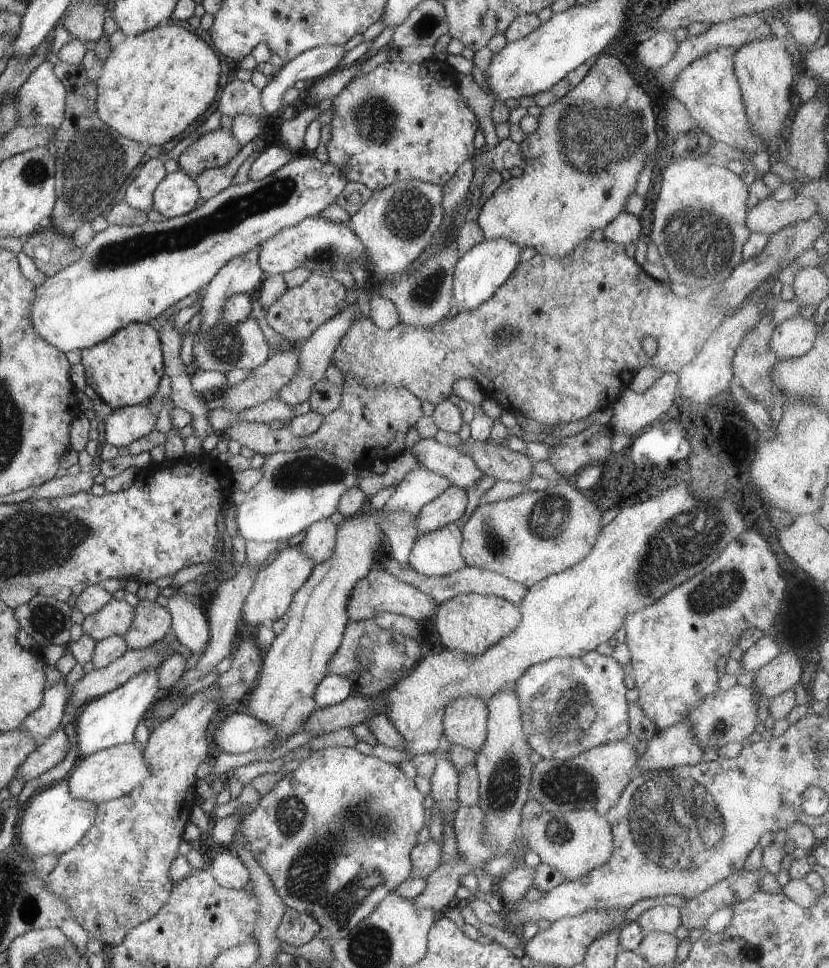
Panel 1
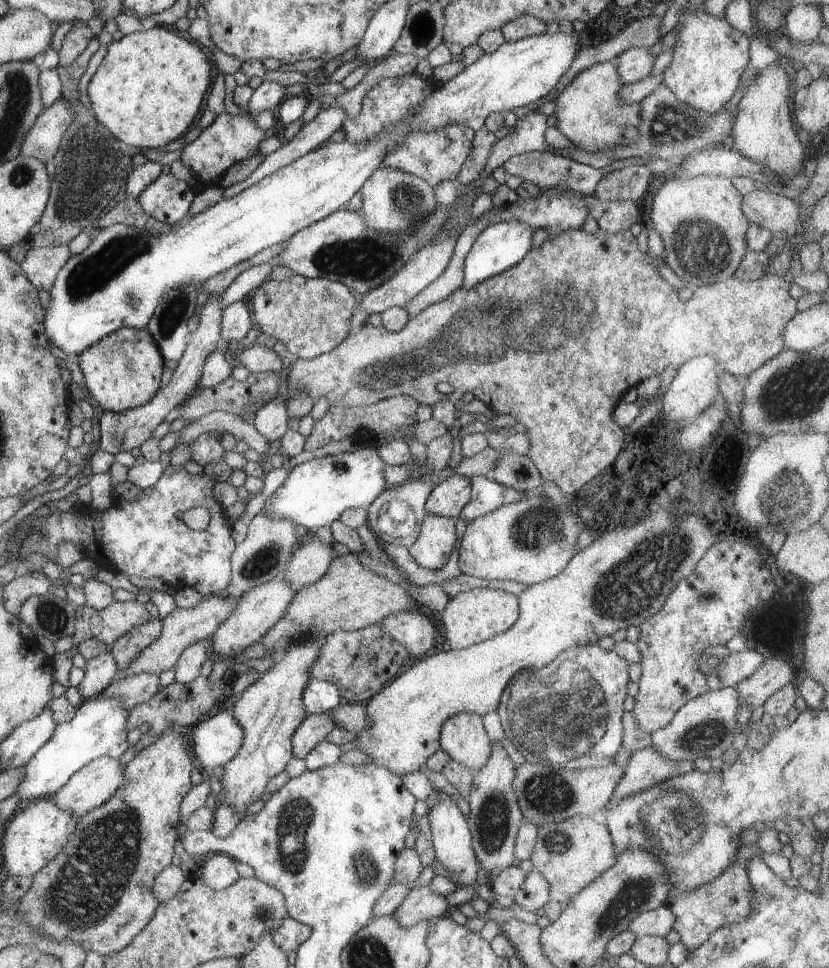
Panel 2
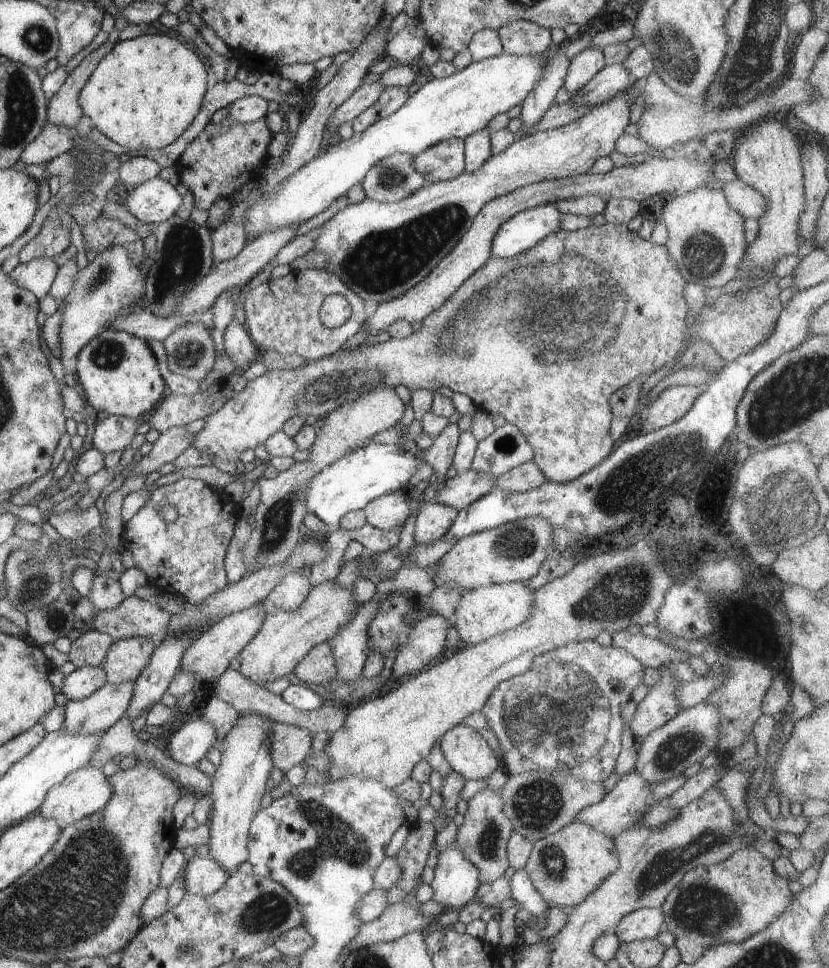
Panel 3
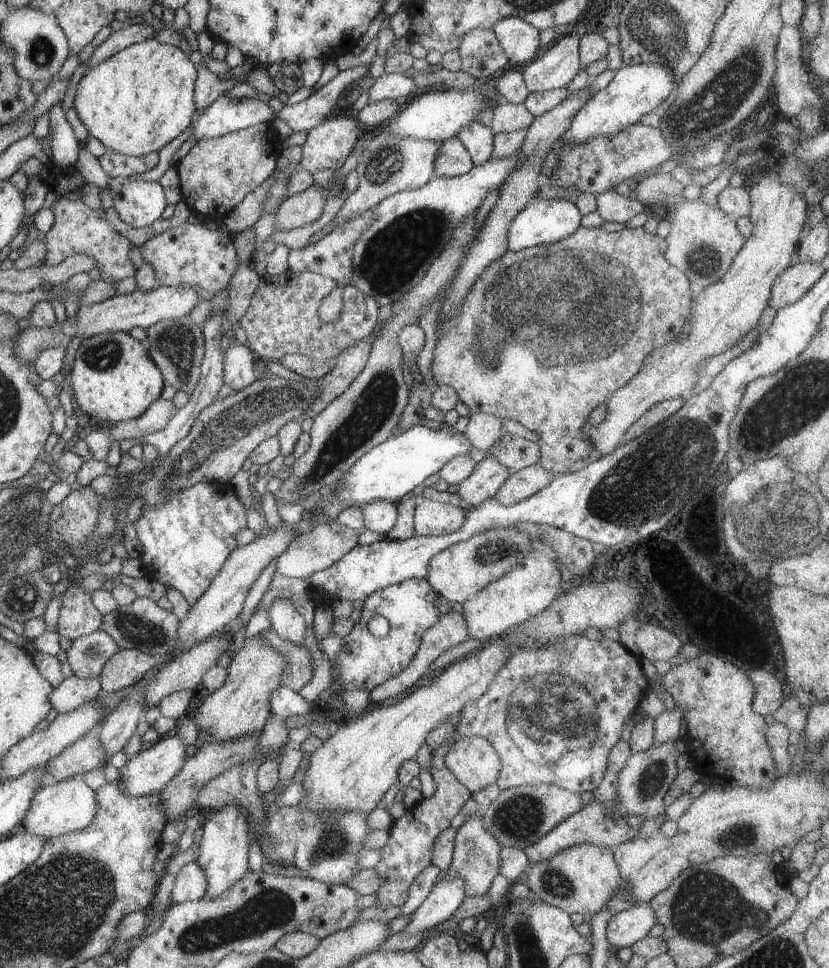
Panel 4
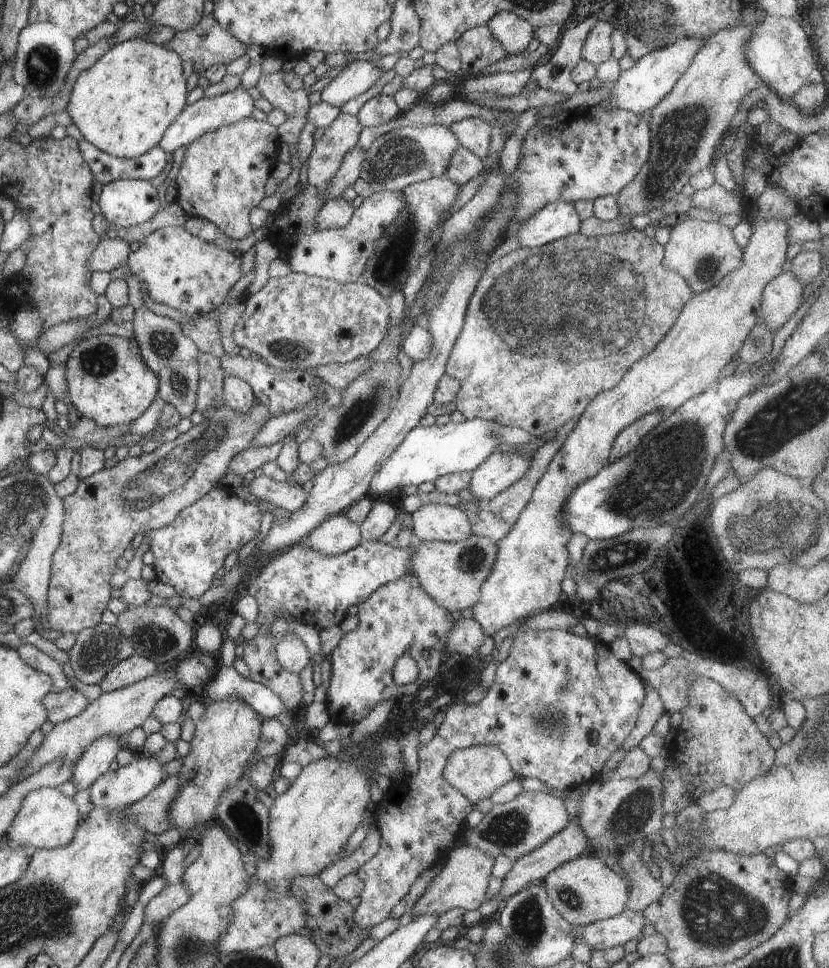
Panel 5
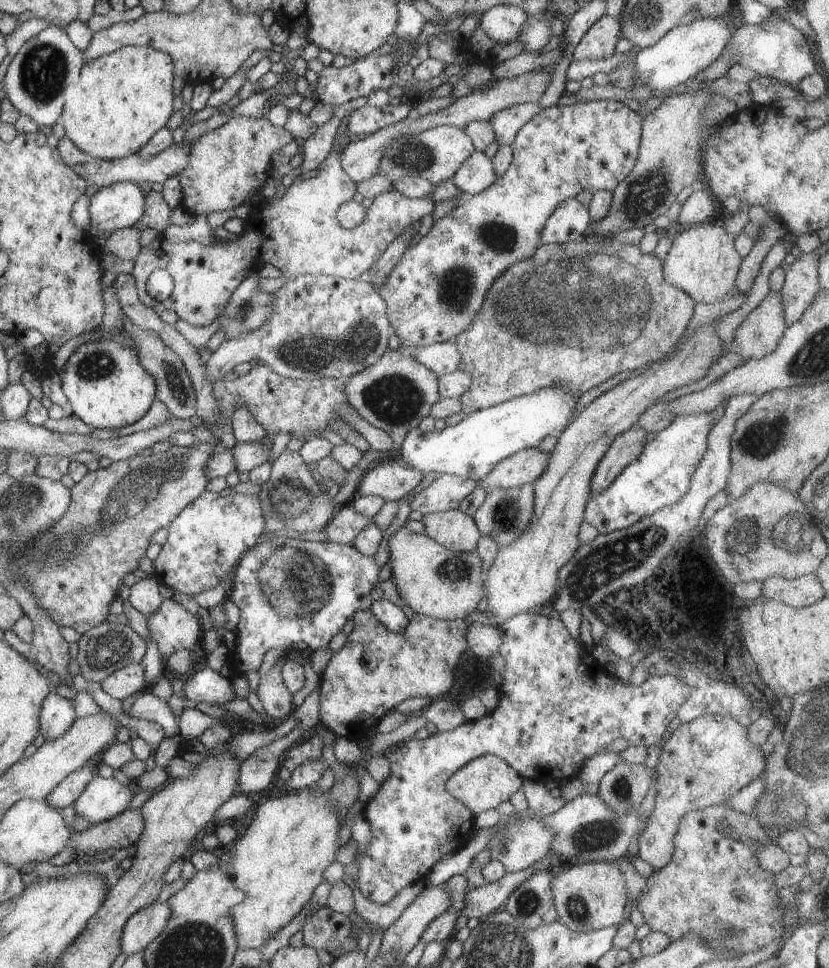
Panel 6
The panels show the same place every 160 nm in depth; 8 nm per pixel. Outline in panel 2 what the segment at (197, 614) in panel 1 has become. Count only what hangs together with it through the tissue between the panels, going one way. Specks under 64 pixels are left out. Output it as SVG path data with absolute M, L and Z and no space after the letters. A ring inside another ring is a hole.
M207 639L186 648L180 655L180 658L175 662L173 668L175 682L189 685L192 681L195 681L200 676L202 664L206 660L213 658L213 653L210 650L211 644Z

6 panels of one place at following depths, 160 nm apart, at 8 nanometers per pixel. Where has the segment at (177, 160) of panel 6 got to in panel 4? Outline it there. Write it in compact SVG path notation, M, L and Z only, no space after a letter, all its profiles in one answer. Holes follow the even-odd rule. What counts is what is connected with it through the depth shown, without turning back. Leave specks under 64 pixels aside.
M108 151L98 158L104 173L111 179L119 180L144 176L146 172L157 166L159 160L159 152L150 152L143 156L132 157Z

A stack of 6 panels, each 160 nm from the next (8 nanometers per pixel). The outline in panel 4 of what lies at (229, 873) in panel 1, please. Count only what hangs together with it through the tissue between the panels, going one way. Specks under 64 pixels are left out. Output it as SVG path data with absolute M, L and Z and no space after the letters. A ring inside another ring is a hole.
M194 862L186 864L178 876L172 890L172 903L181 904L187 901L198 901L204 898L208 888L204 870Z

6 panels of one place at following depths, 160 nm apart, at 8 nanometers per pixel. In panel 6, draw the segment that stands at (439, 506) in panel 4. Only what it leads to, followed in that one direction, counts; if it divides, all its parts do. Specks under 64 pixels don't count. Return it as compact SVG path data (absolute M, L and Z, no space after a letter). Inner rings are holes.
M460 509L423 516L426 535L444 548L455 553L471 553L477 550L480 531L474 519Z

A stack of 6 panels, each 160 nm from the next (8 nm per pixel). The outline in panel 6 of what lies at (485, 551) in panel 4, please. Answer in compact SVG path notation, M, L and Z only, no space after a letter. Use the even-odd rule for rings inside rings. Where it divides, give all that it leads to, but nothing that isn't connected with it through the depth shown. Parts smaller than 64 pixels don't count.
M402 525L397 533L390 536L388 552L389 577L393 579L403 602L419 615L447 621L466 620L486 595L481 575L482 561L477 551L452 552L428 535L414 533Z

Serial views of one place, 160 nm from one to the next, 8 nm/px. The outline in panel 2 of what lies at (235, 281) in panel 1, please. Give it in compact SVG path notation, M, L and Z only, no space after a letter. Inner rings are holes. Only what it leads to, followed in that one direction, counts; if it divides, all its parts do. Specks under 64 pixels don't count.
M209 296L202 312L199 314L198 328L189 334L187 349L178 357L178 366L175 368L171 381L149 403L143 404L124 412L105 411L101 417L101 447L100 449L114 456L118 452L130 452L133 448L144 444L152 437L152 432L163 422L164 417L182 404L194 392L198 391L199 380L202 376L203 366L211 352L222 344L221 320L224 307L220 304L221 296Z

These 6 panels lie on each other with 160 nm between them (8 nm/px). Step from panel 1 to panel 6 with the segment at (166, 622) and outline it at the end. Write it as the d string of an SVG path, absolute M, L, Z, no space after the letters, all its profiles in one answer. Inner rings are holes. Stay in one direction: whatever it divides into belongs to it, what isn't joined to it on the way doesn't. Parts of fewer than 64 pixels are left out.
M140 663L122 667L100 682L102 690L118 700L126 700L131 694L140 693L146 683L144 668Z

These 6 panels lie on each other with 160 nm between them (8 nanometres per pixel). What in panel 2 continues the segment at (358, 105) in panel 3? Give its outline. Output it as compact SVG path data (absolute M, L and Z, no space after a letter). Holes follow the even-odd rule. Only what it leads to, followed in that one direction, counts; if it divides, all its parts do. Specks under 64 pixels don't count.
M340 105L323 108L313 120L305 124L299 124L299 131L296 133L296 136L294 136L293 140L287 144L284 144L284 146L282 144L279 149L266 156L261 166L257 168L246 180L244 180L244 182L239 182L231 185L228 188L225 188L222 199L228 200L236 196L238 193L246 190L249 186L260 182L260 180L262 180L265 176L280 170L280 168L290 164L291 162L294 162L297 158L308 154L308 152L311 150L323 146L326 142L328 142L327 139L329 139L330 136L334 134L334 132L339 130L342 126L342 123L348 118L349 116L347 115L347 112Z

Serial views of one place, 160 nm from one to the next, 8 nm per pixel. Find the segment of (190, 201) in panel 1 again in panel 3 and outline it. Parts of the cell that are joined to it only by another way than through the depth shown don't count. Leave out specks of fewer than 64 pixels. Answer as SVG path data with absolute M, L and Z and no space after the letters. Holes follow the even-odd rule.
M154 177L131 188L126 207L140 222L157 226L176 214L181 204L177 188L170 182Z

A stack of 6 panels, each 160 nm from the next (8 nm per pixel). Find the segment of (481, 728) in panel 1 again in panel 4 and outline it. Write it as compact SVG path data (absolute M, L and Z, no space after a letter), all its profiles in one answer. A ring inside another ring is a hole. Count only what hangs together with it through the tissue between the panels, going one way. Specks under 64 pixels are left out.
M466 736L444 756L444 765L470 793L497 784L501 771L500 756L480 736Z

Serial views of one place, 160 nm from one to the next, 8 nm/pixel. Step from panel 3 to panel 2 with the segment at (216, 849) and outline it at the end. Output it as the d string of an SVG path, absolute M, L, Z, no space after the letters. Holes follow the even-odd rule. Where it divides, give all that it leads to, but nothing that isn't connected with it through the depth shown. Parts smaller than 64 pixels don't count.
M309 637L294 641L285 653L275 658L274 667L258 677L242 695L233 700L230 711L242 727L243 743L238 752L222 765L224 774L221 783L225 793L222 802L234 806L240 820L248 816L248 806L264 796L269 780L284 771L286 764L292 760L293 734L308 716L302 702L302 693L310 680L309 668L319 655L320 645L320 641Z

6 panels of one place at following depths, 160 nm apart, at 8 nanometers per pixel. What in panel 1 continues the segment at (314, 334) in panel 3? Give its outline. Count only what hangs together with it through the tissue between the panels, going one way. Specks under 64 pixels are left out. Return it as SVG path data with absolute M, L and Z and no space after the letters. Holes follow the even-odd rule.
M312 274L302 284L287 288L284 294L267 308L266 322L292 346L298 348L318 327L334 318L343 309L347 304L347 292L348 289L331 275Z

